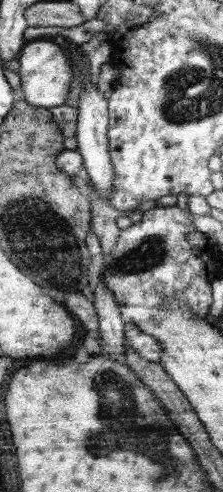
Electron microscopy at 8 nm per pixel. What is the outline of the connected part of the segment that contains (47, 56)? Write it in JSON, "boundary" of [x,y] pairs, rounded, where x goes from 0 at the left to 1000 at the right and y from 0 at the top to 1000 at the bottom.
{"boundary":[[[220,77],[135,81],[103,93],[76,124],[90,130],[99,195],[117,207],[211,222],[233,215],[278,215],[296,207],[332,150],[341,150],[296,98],[278,98]]]}

